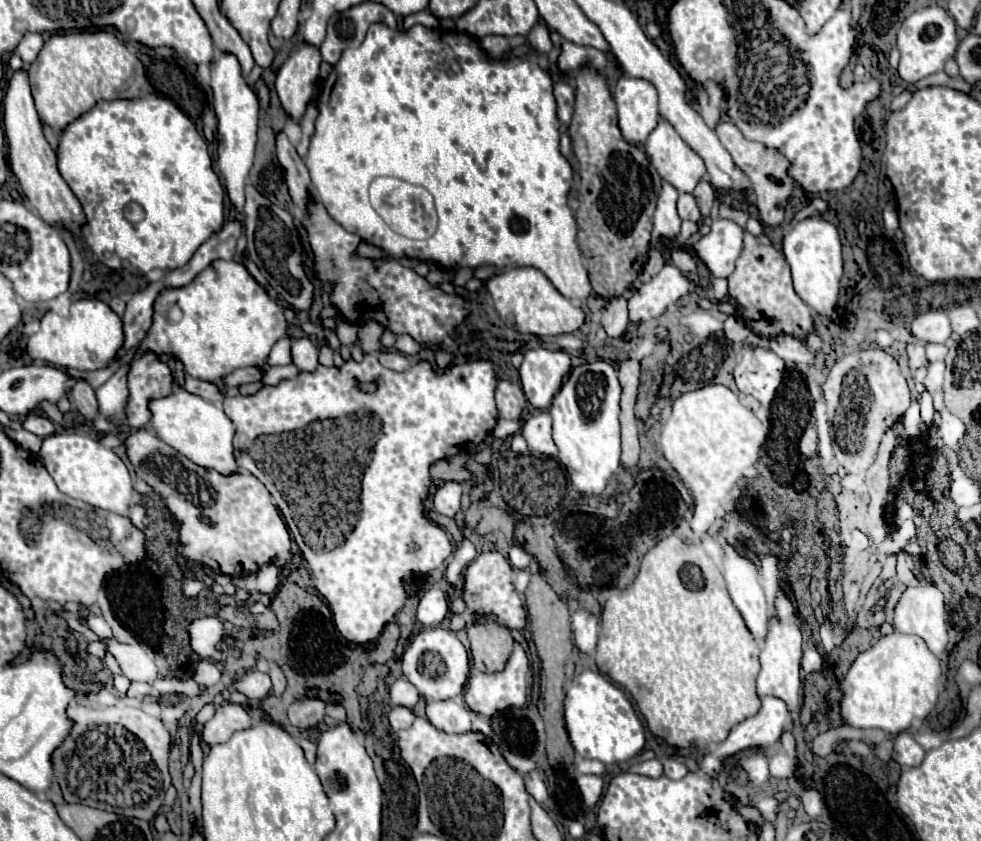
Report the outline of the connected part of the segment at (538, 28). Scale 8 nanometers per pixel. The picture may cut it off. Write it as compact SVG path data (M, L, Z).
M537 23L531 31L529 31L529 43L535 51L541 51L541 53L549 53L553 43L551 43L551 37L549 37L549 29L543 25L543 23Z

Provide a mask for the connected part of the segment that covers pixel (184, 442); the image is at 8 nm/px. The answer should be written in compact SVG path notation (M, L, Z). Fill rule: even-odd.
M175 383L173 395L151 401L151 413L153 413L153 429L157 431L157 435L193 463L207 469L215 469L221 475L233 475L235 471L239 471L233 449L235 427L221 407L197 395L191 395L185 389L179 389Z

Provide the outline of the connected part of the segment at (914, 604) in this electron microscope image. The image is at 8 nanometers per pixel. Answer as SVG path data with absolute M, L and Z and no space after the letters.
M933 585L909 587L903 593L901 601L895 605L893 627L905 635L919 635L927 643L927 649L939 657L947 647L947 615L945 615L943 593Z

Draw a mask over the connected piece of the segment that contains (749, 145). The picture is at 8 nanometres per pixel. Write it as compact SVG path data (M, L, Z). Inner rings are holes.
M721 121L715 129L719 141L723 143L723 147L731 153L735 165L747 175L747 179L751 181L751 187L757 195L757 207L759 207L759 215L761 221L769 227L777 227L785 221L785 213L787 207L793 199L793 191L795 191L795 179L789 175L791 169L791 161L783 155L783 151L779 149L771 149L771 147L763 147L763 143L745 139L743 133L739 131L739 127L735 127L735 123L731 121Z

